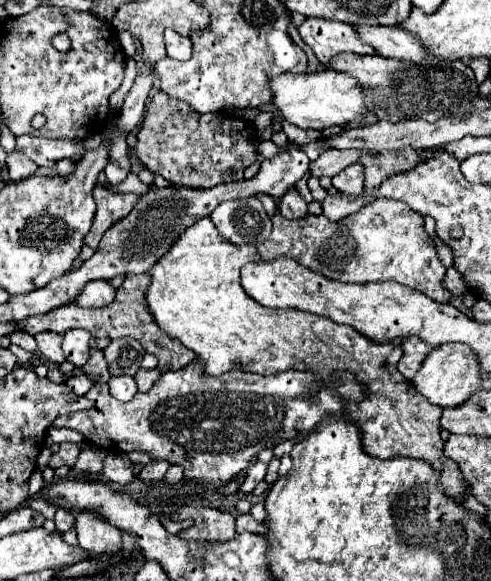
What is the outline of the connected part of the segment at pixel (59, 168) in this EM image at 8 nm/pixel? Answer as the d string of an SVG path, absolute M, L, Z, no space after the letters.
M70 158L59 159L55 165L53 165L53 173L57 175L57 177L69 177L73 171L75 171L75 161Z

